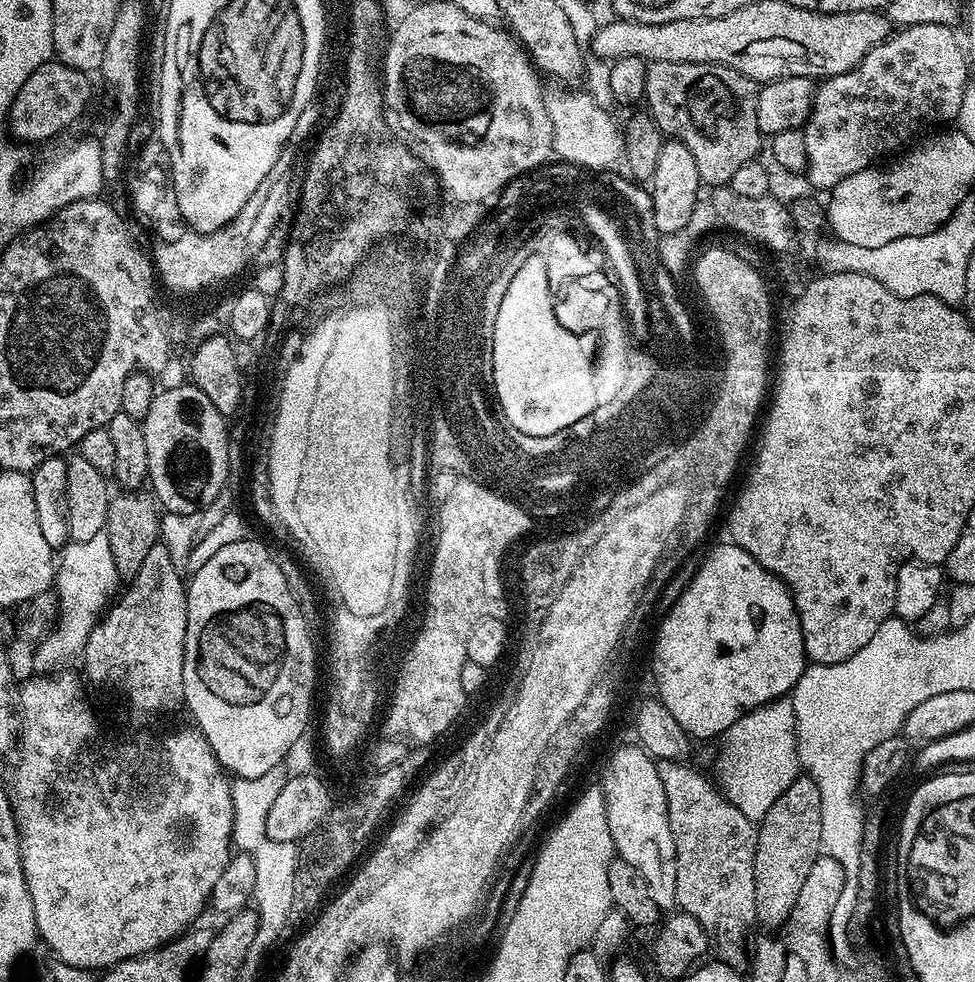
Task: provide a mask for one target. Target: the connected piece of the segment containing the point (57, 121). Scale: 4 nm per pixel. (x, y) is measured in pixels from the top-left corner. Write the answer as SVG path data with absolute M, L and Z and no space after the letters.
M55 58L38 66L38 70L22 82L22 90L18 90L8 111L7 127L11 135L20 142L29 140L32 144L40 144L66 131L92 100L92 84L88 80L91 80L89 73L74 70Z

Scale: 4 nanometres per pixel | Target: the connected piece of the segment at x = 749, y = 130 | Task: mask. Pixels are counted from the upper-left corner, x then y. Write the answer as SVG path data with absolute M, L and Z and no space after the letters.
M658 62L657 64L649 63L645 74L645 92L643 99L648 102L646 111L652 116L652 120L660 128L665 137L680 140L686 146L686 150L690 150L690 154L694 154L694 163L698 165L698 174L701 181L708 186L728 186L731 185L732 179L736 171L741 166L753 163L757 159L756 156L760 152L760 140L762 141L762 133L758 126L758 91L757 81L752 80L748 76L744 76L738 70L727 68L721 64L691 64L690 62Z

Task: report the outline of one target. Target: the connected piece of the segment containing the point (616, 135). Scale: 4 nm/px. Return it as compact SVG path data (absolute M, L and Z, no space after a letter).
M556 92L547 97L548 113L552 130L553 153L565 163L577 165L593 172L613 169L624 153L624 133L621 125L612 120L609 109L604 106L592 108L568 108L564 96Z

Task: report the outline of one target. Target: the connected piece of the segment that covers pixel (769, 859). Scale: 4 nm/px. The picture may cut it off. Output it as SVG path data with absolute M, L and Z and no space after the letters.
M807 774L796 777L790 786L786 786L782 798L770 806L766 815L758 821L756 830L756 849L754 850L754 898L756 899L756 920L766 927L779 929L788 921L794 910L794 902L798 902L798 894L802 894L802 885L806 882L806 874L814 866L821 855L819 839L822 829L822 814L820 813L819 790Z

